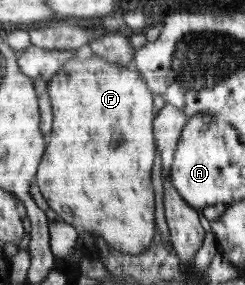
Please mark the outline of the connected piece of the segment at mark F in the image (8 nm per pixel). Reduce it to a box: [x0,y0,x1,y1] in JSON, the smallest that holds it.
[36,55,156,254]

